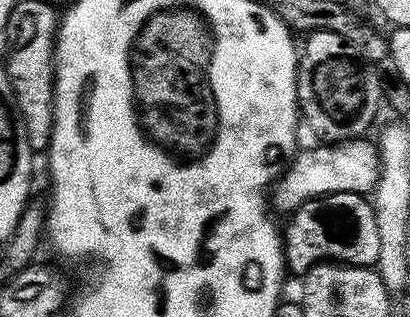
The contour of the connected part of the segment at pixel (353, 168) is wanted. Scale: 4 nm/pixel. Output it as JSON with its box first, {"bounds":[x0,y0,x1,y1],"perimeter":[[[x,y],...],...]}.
{"bounds":[271,138,383,214],"perimeter":[[[369,138],[321,142],[318,148],[298,151],[289,161],[271,192],[271,204],[278,213],[292,214],[303,202],[336,192],[372,193],[377,186],[383,163],[381,153]]]}

